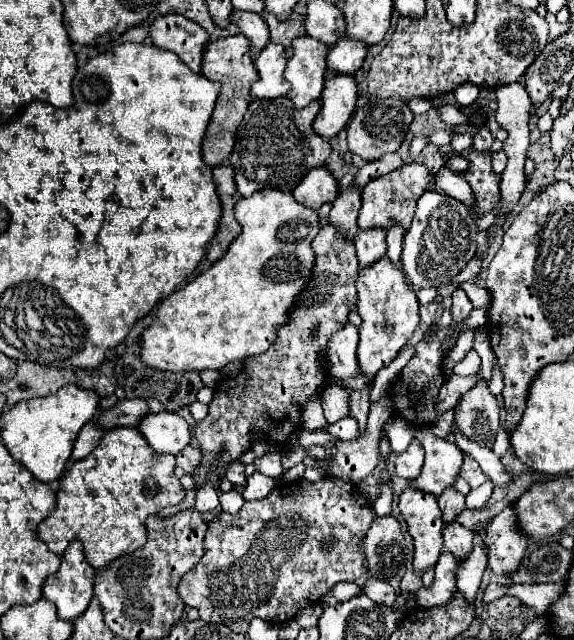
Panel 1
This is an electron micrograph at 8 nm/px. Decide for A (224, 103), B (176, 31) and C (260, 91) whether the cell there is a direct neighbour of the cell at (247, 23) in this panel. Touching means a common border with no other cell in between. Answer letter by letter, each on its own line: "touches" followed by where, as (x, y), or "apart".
A: touches (249, 44)
B: apart
C: touches (260, 50)

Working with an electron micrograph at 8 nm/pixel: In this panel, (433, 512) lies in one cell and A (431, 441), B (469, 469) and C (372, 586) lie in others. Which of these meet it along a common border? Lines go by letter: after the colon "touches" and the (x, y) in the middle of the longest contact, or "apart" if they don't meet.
A: touches (423, 491)
B: apart
C: apart

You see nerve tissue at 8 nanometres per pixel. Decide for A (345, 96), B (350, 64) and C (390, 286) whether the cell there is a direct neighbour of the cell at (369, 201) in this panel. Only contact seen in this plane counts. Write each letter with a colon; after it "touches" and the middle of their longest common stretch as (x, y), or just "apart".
A: apart
B: apart
C: apart

